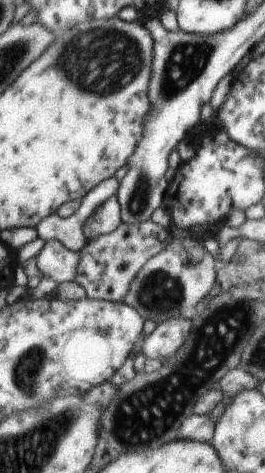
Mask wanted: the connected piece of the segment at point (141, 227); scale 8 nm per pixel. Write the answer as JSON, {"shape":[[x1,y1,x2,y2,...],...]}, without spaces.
{"shape":[[152,220,135,225,124,223,113,233,90,240,83,248,76,280,86,287,92,299,121,303,130,294,132,283,143,267,164,252,172,238,169,227,160,226]]}

